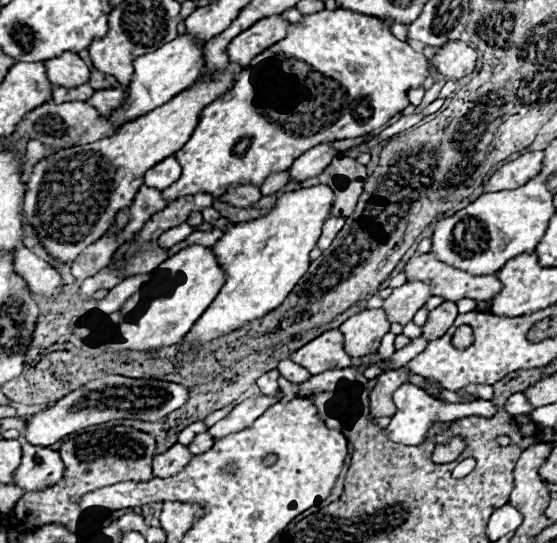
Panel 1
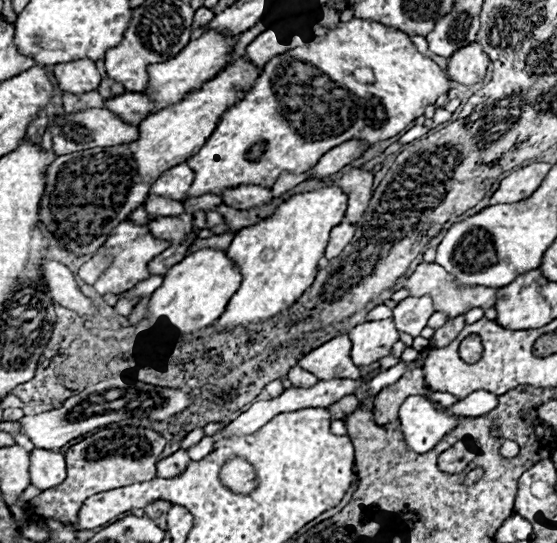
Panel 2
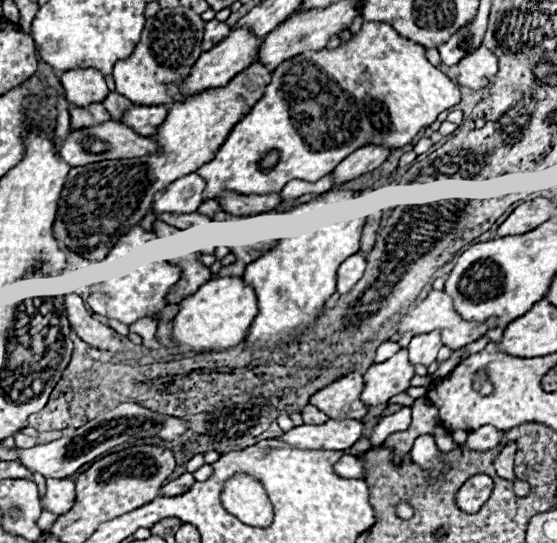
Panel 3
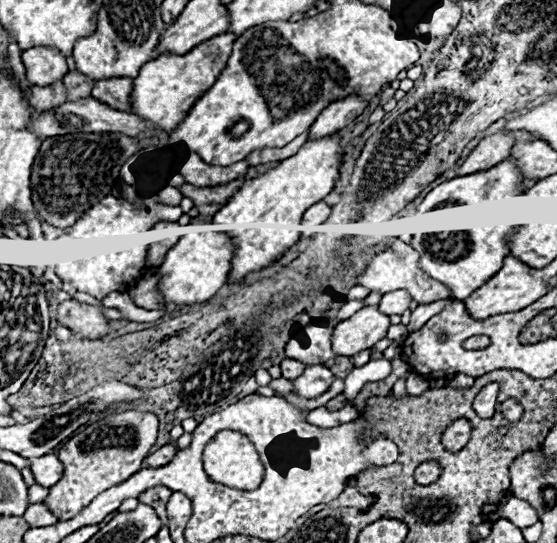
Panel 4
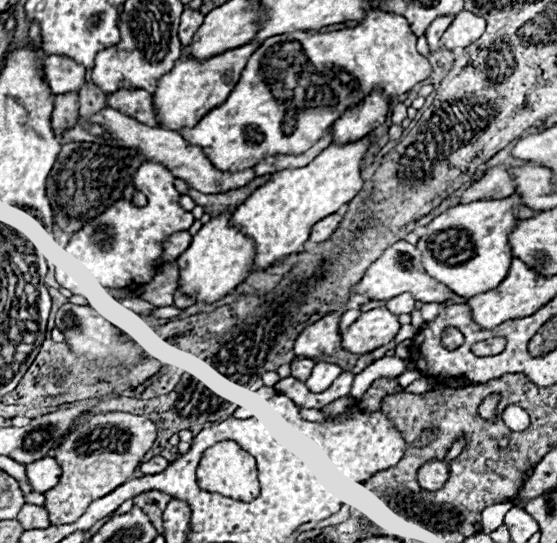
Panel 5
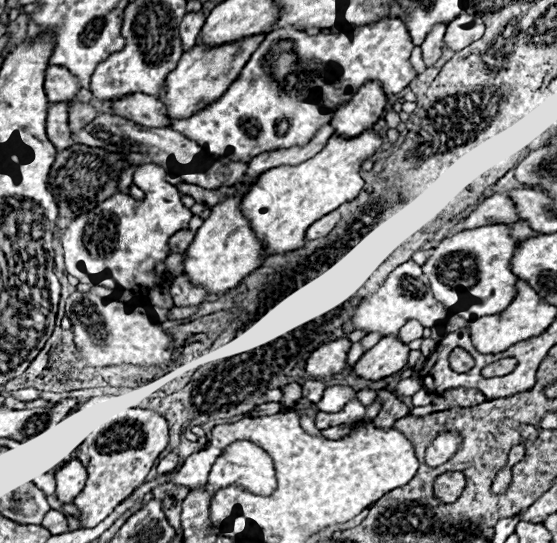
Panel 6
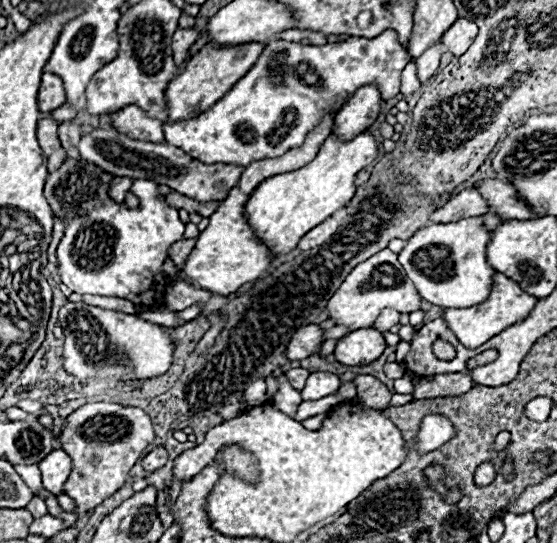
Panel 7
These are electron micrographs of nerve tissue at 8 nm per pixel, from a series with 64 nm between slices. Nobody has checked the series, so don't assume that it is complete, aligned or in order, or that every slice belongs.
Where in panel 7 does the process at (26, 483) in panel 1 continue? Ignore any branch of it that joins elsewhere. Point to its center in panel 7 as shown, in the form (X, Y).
(57, 468)

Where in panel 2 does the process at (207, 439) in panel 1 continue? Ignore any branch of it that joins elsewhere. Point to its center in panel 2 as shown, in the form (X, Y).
(205, 447)

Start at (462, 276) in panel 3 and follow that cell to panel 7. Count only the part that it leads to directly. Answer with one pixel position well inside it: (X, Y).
(448, 263)

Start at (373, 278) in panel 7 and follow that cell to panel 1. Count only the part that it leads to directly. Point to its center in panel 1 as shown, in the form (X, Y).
(446, 282)

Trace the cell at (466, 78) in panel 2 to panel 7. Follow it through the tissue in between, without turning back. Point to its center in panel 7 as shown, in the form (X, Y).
(459, 38)

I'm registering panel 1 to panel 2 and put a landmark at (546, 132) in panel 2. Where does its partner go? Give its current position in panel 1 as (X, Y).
(533, 122)

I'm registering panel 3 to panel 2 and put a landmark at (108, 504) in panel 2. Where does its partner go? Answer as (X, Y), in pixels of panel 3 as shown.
(117, 529)

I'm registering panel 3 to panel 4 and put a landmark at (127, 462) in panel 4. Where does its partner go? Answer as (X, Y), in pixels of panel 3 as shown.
(142, 489)

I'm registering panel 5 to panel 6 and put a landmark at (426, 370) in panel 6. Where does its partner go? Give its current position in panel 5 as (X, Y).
(415, 347)

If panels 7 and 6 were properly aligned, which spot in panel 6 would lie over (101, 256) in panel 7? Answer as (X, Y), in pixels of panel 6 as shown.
(105, 246)

